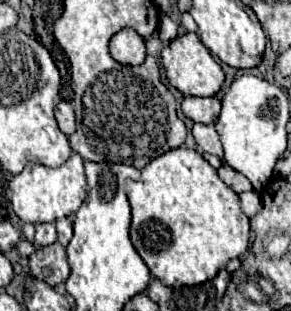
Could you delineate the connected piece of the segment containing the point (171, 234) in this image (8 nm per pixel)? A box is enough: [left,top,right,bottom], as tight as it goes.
[125,146,249,286]

